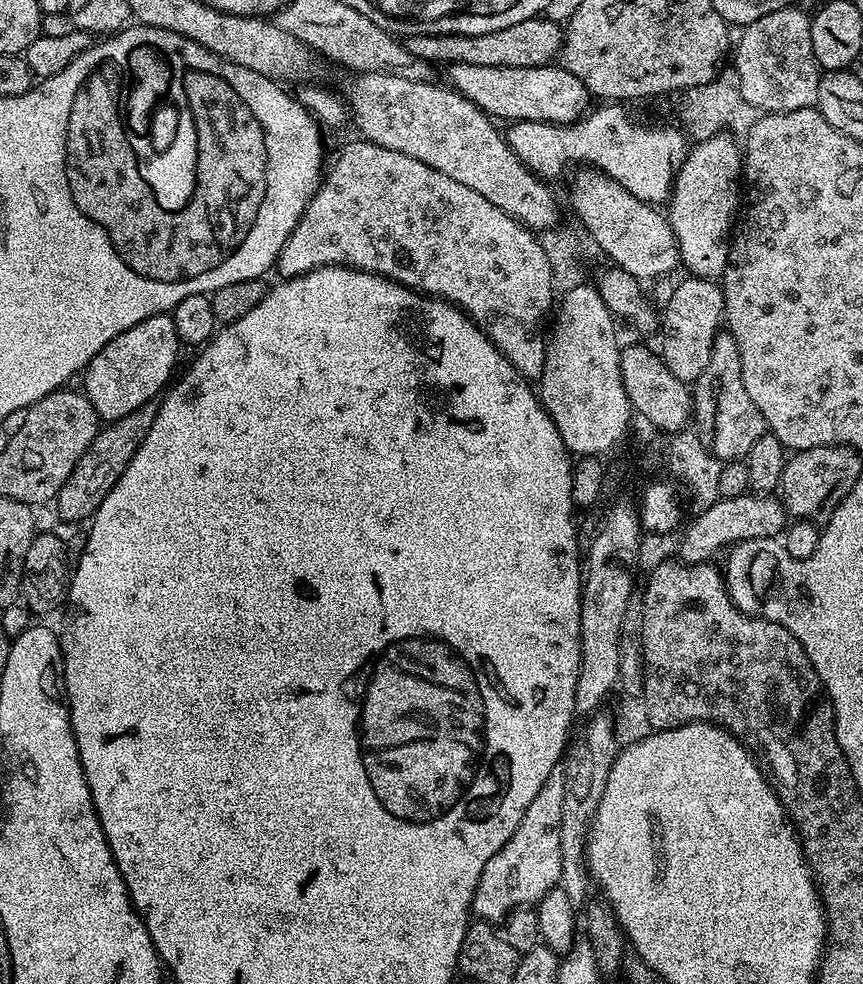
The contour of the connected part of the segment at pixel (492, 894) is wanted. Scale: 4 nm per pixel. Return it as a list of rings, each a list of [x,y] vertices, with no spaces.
[[[557,766],[548,775],[546,782],[542,782],[542,790],[534,794],[534,802],[526,806],[522,822],[518,822],[518,830],[510,834],[510,842],[506,842],[506,846],[502,846],[502,850],[498,850],[498,854],[486,862],[472,899],[473,917],[489,922],[503,922],[517,910],[539,905],[543,896],[559,885],[562,874],[560,827],[565,798],[564,769]]]

